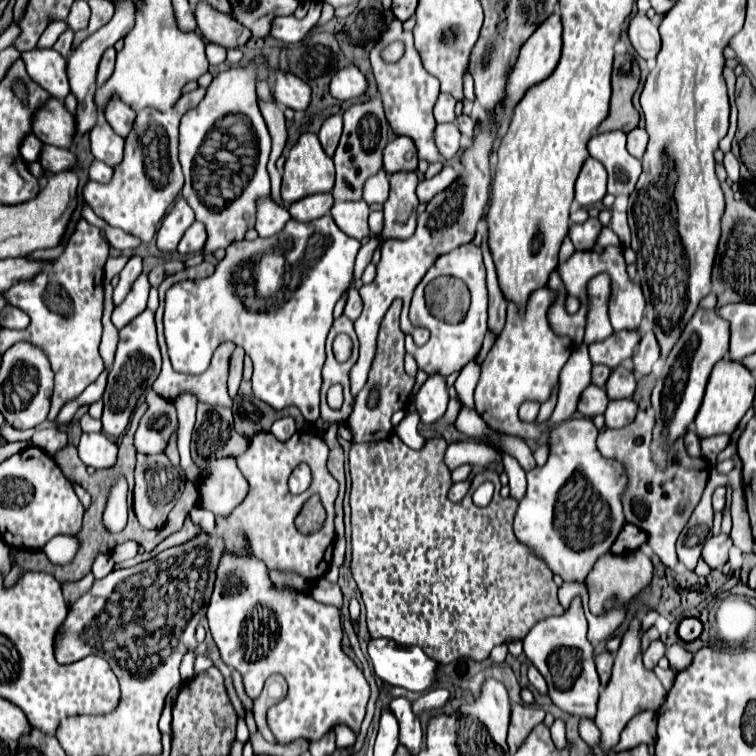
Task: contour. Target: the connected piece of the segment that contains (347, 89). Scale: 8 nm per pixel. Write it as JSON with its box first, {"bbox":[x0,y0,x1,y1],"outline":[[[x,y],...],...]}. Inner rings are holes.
{"bbox":[331,66,367,100],"outline":[[[349,66],[349,68],[343,68],[339,70],[333,80],[331,80],[331,96],[337,98],[337,100],[355,100],[355,98],[361,98],[367,94],[367,78],[365,74],[355,68],[355,66]]]}

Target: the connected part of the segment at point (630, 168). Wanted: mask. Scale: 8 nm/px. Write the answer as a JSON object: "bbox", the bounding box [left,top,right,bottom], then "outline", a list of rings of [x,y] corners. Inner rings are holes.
{"bbox":[587,132,641,196],"outline":[[[607,132],[597,134],[589,140],[587,148],[593,158],[597,158],[609,174],[607,192],[613,196],[631,196],[635,190],[637,178],[641,176],[641,162],[633,158],[625,148],[625,132]]]}

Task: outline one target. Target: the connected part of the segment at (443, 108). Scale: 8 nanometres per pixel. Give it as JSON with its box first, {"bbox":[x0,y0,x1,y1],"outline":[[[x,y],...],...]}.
{"bbox":[435,94,457,124],"outline":[[[439,94],[439,100],[435,104],[435,120],[439,124],[449,124],[449,122],[455,122],[457,116],[455,116],[455,104],[457,100],[453,96],[447,96],[447,94]]]}

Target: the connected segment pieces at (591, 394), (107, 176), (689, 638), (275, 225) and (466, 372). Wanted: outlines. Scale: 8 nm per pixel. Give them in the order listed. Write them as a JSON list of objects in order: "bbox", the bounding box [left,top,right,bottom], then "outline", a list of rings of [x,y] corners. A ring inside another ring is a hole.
[{"bbox":[579,384,609,418],"outline":[[[591,384],[591,386],[581,394],[579,412],[581,412],[583,416],[593,418],[593,416],[597,416],[597,414],[603,414],[605,408],[607,408],[607,404],[609,404],[609,398],[607,398],[605,390]]]},{"bbox":[89,160,113,184],"outline":[[[95,160],[95,162],[91,164],[91,168],[89,168],[89,176],[91,176],[91,180],[97,180],[97,182],[103,182],[103,184],[105,184],[105,182],[111,182],[113,168],[109,168],[107,164]]]},{"bbox":[679,618,703,642],"outline":[[[685,618],[681,624],[679,624],[679,638],[683,640],[683,642],[693,642],[693,640],[697,640],[699,636],[701,636],[701,632],[703,632],[703,624],[701,624],[701,620],[699,618]]]},{"bbox":[255,198,291,238],"outline":[[[271,198],[259,200],[257,206],[259,208],[257,208],[257,224],[255,224],[255,230],[259,232],[261,238],[279,234],[285,228],[287,220],[291,220],[291,214],[287,212],[287,208],[275,204]]]},{"bbox":[455,358,481,408],"outline":[[[473,358],[459,374],[459,378],[455,380],[455,390],[459,392],[459,398],[463,404],[467,404],[469,408],[473,408],[473,390],[479,382],[479,372],[481,372],[481,364],[477,362],[477,358]]]}]

